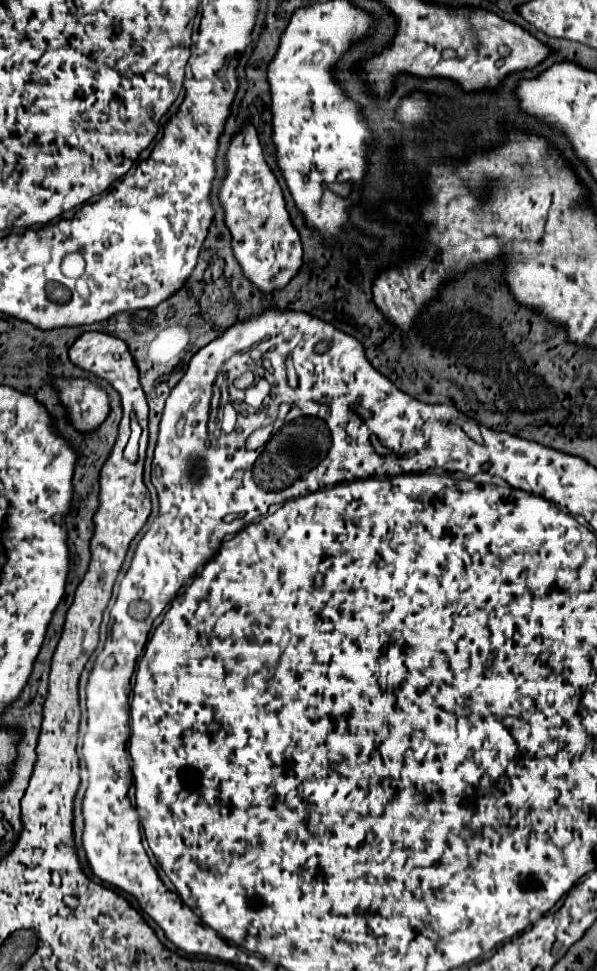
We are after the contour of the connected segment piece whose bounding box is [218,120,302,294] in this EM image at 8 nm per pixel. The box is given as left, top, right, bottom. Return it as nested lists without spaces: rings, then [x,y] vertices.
[[[250,120],[230,140],[226,152],[226,174],[218,192],[224,222],[232,234],[232,252],[242,268],[242,276],[250,280],[258,292],[270,294],[282,290],[302,266],[302,242],[290,222],[280,184],[270,172]]]

